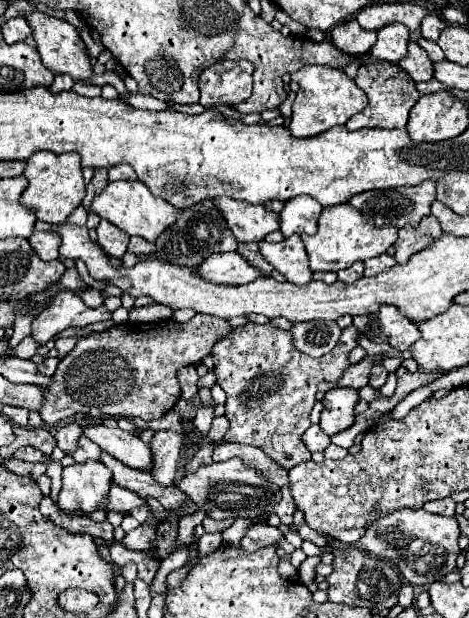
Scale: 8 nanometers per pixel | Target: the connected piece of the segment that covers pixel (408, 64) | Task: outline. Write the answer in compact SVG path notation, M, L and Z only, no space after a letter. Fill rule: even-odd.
M409 41L409 53L401 59L399 67L403 71L407 71L413 81L431 81L433 79L433 63L415 41Z

